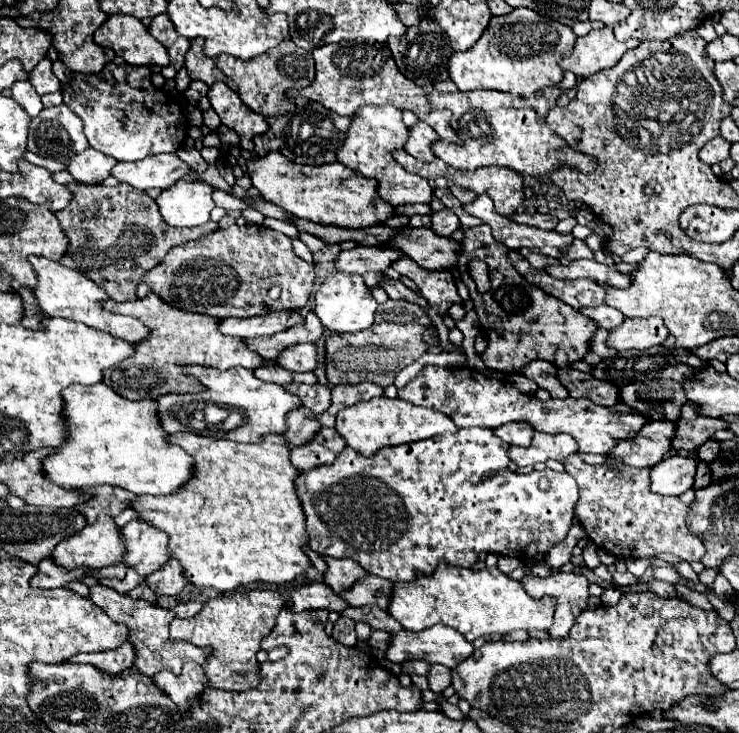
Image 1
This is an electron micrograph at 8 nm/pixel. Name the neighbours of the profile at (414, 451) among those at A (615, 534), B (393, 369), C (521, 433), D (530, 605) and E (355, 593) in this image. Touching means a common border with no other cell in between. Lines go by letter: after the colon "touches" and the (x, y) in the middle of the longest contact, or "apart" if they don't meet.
A: touches (577, 488)
B: apart
C: touches (500, 438)
D: touches (433, 571)
E: touches (380, 577)

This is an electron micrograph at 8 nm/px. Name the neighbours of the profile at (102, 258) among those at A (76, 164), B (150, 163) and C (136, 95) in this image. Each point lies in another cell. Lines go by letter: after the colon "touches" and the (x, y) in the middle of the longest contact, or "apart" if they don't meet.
A: touches (87, 184)
B: touches (132, 186)
C: apart

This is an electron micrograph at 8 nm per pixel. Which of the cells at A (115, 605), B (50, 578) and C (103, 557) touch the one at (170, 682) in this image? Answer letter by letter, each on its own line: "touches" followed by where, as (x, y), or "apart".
A: touches (175, 673)
B: apart
C: apart

